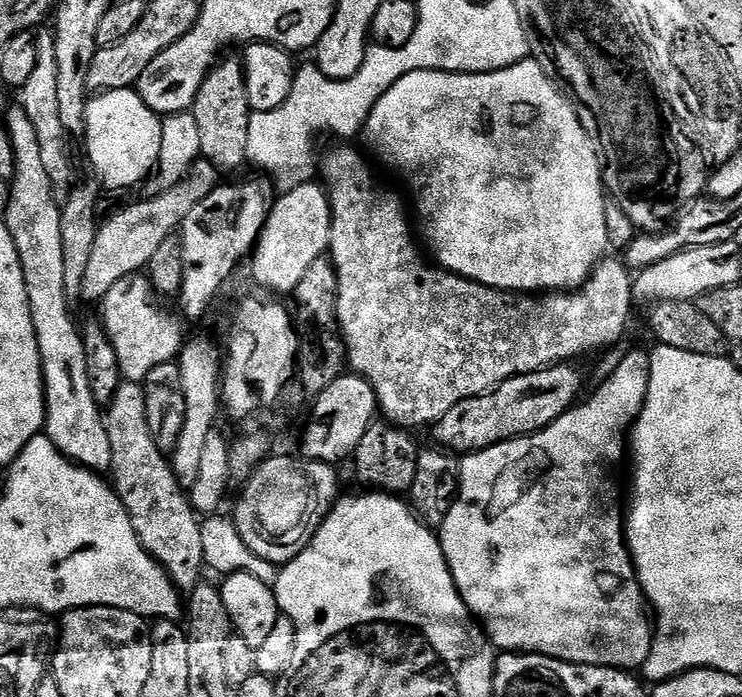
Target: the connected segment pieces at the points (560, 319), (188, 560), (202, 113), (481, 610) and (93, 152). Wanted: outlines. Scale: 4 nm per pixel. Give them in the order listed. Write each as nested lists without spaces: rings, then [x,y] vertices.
[[[332,148],[329,150],[325,156],[322,156],[322,164],[324,160],[324,180],[322,179],[323,187],[328,193],[328,201],[332,207],[332,243],[330,245],[330,259],[332,265],[336,267],[336,277],[338,278],[338,320],[340,322],[339,333],[344,337],[344,347],[346,349],[346,364],[349,364],[351,371],[353,373],[365,376],[370,382],[370,386],[374,386],[374,394],[376,395],[376,402],[379,411],[382,413],[383,419],[387,420],[389,424],[395,424],[397,428],[407,428],[409,430],[417,430],[425,424],[425,426],[431,426],[436,423],[436,421],[443,418],[448,411],[454,406],[458,406],[458,402],[462,402],[466,398],[474,398],[475,396],[481,396],[484,392],[491,392],[492,389],[496,388],[502,382],[506,382],[510,378],[515,376],[521,376],[522,374],[530,374],[531,372],[541,372],[544,368],[552,368],[556,364],[567,364],[569,362],[576,362],[579,356],[588,356],[591,352],[600,352],[603,348],[608,348],[611,344],[616,344],[624,336],[624,331],[628,328],[628,319],[632,316],[632,306],[634,307],[633,299],[633,277],[630,275],[629,269],[625,267],[619,259],[611,260],[611,258],[605,258],[596,265],[595,270],[592,272],[592,277],[589,278],[588,283],[582,288],[575,289],[571,292],[549,292],[547,294],[517,294],[514,292],[503,292],[497,288],[491,288],[490,286],[482,286],[478,282],[473,280],[467,280],[461,276],[454,275],[453,272],[447,272],[445,268],[437,266],[435,263],[429,262],[427,264],[424,261],[425,253],[422,251],[420,253],[420,248],[418,245],[412,241],[412,228],[408,225],[408,216],[404,213],[404,204],[391,192],[388,188],[383,188],[378,181],[372,177],[372,172],[368,169],[368,164],[355,152],[352,148]]]
[[[121,383],[114,394],[111,404],[107,405],[104,416],[106,434],[110,434],[110,454],[112,467],[110,469],[110,483],[119,494],[120,500],[130,514],[130,522],[134,522],[137,538],[147,552],[164,568],[165,574],[171,578],[173,584],[181,590],[191,590],[201,583],[200,571],[205,571],[204,555],[202,554],[202,523],[189,493],[178,482],[172,472],[169,457],[158,450],[154,438],[150,434],[150,426],[146,418],[146,398],[144,389],[138,384]]]
[[[221,59],[212,67],[210,74],[202,82],[202,90],[198,90],[190,113],[197,122],[200,155],[203,159],[211,162],[224,174],[248,164],[246,142],[253,111],[246,98],[244,65],[239,59]]]
[[[628,352],[620,360],[620,365],[612,372],[612,377],[589,398],[588,404],[577,403],[556,419],[550,426],[533,436],[519,436],[516,440],[507,440],[490,446],[481,452],[467,453],[460,462],[460,491],[452,503],[450,514],[446,514],[438,529],[440,545],[449,570],[456,583],[458,594],[466,602],[473,617],[482,625],[489,640],[497,649],[521,654],[553,656],[556,660],[565,660],[571,664],[593,664],[603,668],[622,668],[625,670],[643,669],[650,658],[654,641],[654,624],[646,607],[644,591],[640,588],[640,579],[636,577],[636,568],[632,564],[632,553],[628,550],[626,539],[626,520],[622,515],[622,504],[616,501],[614,493],[608,489],[604,475],[608,464],[612,464],[626,452],[626,437],[644,409],[648,387],[650,386],[649,353]]]
[[[119,88],[118,90],[110,90],[109,92],[101,92],[93,95],[88,102],[88,109],[86,110],[86,118],[84,119],[84,134],[86,137],[86,145],[88,144],[88,160],[92,163],[92,168],[95,179],[99,181],[101,185],[104,184],[108,188],[132,188],[135,184],[138,186],[143,185],[149,176],[152,175],[153,169],[159,162],[159,150],[162,147],[162,130],[163,119],[154,111],[150,110],[150,106],[146,106],[146,102],[142,102],[140,93],[132,88]]]

